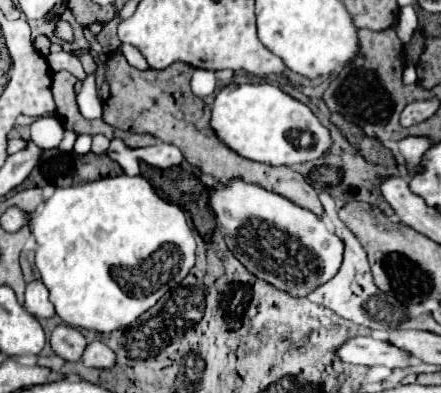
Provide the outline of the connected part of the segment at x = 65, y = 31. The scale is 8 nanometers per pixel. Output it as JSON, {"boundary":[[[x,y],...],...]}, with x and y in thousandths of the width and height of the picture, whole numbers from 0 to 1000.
{"boundary":[[[143,46],[125,51],[125,92],[138,107],[166,107],[166,66],[156,56],[147,56]]]}

